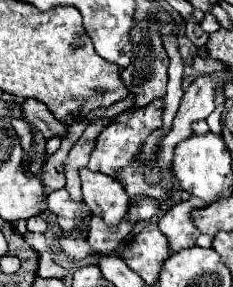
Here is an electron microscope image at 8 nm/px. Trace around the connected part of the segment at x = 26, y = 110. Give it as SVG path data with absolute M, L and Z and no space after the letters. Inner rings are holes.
M26 99L20 103L20 107L22 107L22 119L28 125L42 131L44 139L50 139L52 135L60 135L60 137L66 135L66 127L58 119L54 119L52 113L46 109L46 105L42 105L40 101Z

